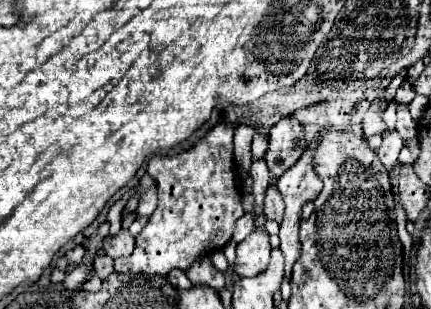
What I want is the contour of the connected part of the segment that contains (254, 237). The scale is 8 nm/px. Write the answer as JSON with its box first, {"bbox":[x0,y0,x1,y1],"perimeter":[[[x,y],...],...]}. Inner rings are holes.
{"bbox":[234,227,270,277],"perimeter":[[[258,227],[250,237],[238,243],[234,273],[240,277],[254,277],[268,267],[270,241],[264,227]]]}

